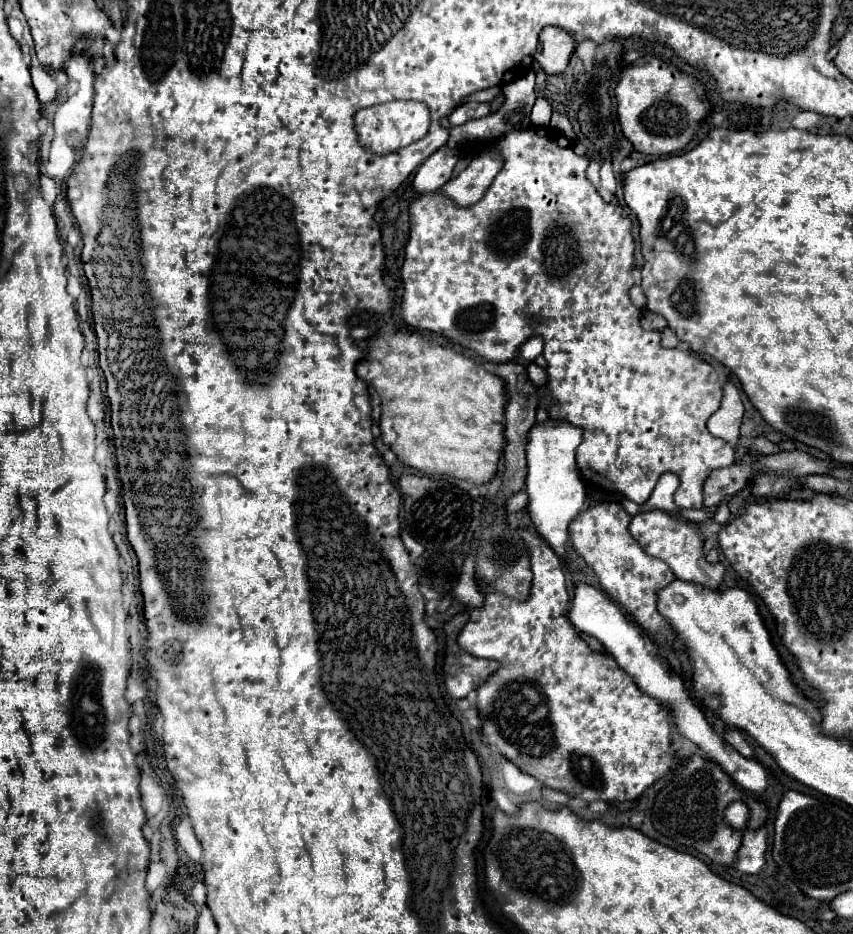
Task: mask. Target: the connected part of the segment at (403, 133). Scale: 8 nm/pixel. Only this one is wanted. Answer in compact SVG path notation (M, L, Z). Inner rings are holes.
M390 101L382 105L372 105L366 109L360 109L354 115L354 125L358 133L360 145L376 155L388 155L394 153L406 145L416 143L422 139L428 131L428 107L418 101Z

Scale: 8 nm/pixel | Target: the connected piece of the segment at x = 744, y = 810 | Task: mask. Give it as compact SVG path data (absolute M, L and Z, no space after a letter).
M734 801L728 807L728 811L724 811L724 819L734 829L744 829L746 827L746 819L748 819L748 807L744 803L740 803L740 801Z

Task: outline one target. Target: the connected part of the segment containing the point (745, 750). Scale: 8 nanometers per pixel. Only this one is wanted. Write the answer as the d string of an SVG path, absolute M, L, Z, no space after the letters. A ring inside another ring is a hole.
M730 731L730 733L726 733L726 741L728 741L740 755L744 755L744 757L748 757L748 759L754 759L754 753L752 753L750 745L744 741L744 737L740 735L740 731Z

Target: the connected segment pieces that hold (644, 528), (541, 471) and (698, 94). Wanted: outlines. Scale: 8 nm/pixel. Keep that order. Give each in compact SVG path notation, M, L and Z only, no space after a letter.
M652 509L652 511L640 511L638 515L632 517L630 521L630 533L632 537L642 545L642 549L652 555L662 559L664 563L670 565L670 569L674 571L674 575L678 579L684 581L694 581L694 583L702 583L706 587L716 589L722 583L722 575L724 575L724 567L720 565L712 565L706 561L706 555L702 551L702 539L696 533L694 527L690 527L684 521L678 521L676 517L668 515L662 509Z
M544 421L534 425L528 433L528 447L526 447L526 463L528 473L524 481L524 489L528 493L528 513L538 531L538 535L556 551L556 555L570 565L570 535L568 527L576 519L576 515L584 509L586 503L586 487L582 483L580 471L576 467L574 455L576 447L582 443L582 429Z
M646 57L642 65L628 65L620 75L624 77L618 79L614 95L618 99L618 121L624 137L644 155L682 151L710 109L702 85L658 57Z

